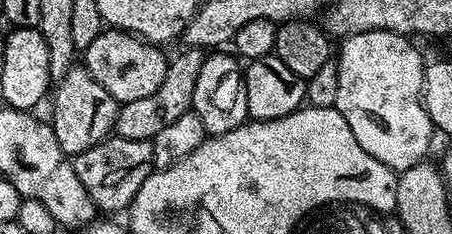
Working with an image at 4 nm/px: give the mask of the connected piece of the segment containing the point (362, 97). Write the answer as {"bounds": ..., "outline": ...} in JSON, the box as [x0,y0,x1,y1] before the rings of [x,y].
{"bounds":[335,30,433,172],"outline":[[[374,30],[348,34],[337,46],[335,110],[353,128],[357,144],[391,170],[402,172],[428,157],[433,127],[423,107],[425,61],[406,34]]]}

